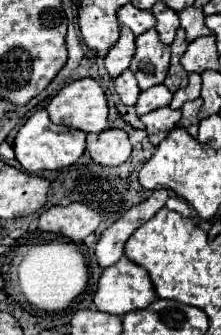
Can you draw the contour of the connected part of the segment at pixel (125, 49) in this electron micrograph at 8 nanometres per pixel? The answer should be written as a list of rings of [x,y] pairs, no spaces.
[[[120,28],[120,38],[118,42],[108,50],[104,58],[104,66],[112,78],[120,76],[128,66],[130,66],[130,56],[134,52],[134,34],[128,28]]]

